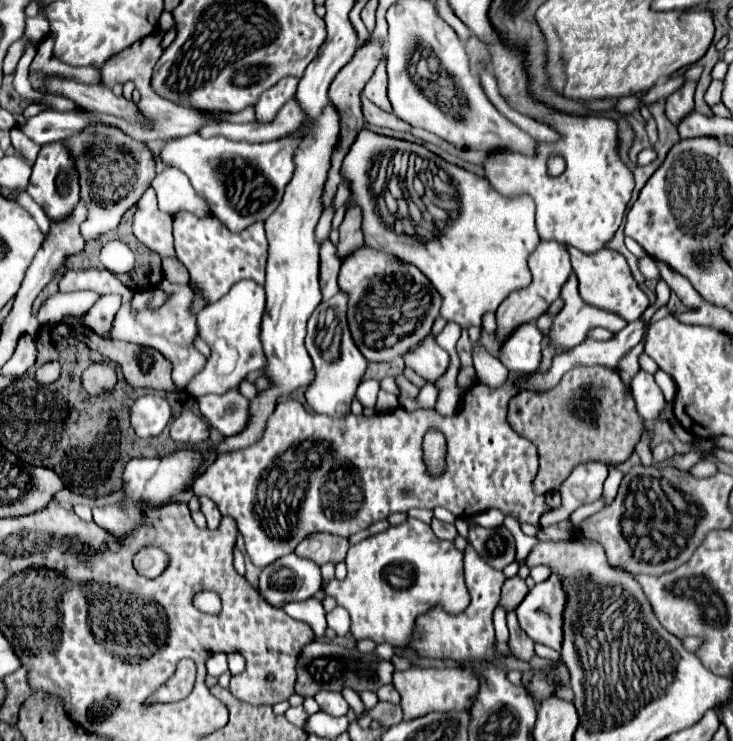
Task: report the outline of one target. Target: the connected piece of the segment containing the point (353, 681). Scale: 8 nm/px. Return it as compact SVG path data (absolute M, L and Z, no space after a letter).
M311 642L303 648L299 662L297 662L297 686L295 692L303 698L307 696L315 696L321 690L333 690L333 692L341 692L343 686L353 688L357 694L371 690L377 692L381 686L391 682L391 674L393 674L393 664L391 660L385 660L381 656L377 656L375 652L359 652L357 648L343 648L331 642Z

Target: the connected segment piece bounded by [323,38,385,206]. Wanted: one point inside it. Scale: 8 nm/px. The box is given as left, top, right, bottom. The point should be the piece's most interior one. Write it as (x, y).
(345, 92)

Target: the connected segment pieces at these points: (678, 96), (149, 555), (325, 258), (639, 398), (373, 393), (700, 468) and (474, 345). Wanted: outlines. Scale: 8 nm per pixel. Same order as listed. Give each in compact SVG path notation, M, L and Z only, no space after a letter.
M695 64L685 76L687 76L687 84L677 90L675 94L671 94L667 98L667 104L665 104L665 114L667 118L671 120L673 126L677 126L681 120L685 120L685 116L689 116L693 110L695 110L695 102L693 102L693 92L695 92L695 86L697 86L697 78L701 76L703 68L699 64Z
M157 546L141 548L133 558L133 566L145 578L157 578L167 568L167 564L169 564L169 556Z
M327 238L321 244L321 292L323 292L323 300L329 300L331 296L335 296L339 292L339 286L337 286L339 268L341 268L341 258L337 256L335 244Z
M639 370L632 380L631 388L637 404L637 412L643 418L643 422L653 420L653 416L657 416L659 410L667 406L661 388L655 384L655 378L649 372Z
M363 380L357 388L357 398L365 408L375 408L377 402L377 392L379 392L379 382L377 380Z
M705 460L705 462L695 464L691 472L693 472L693 476L711 476L711 474L717 474L717 464Z
M469 328L469 340L471 340L471 352L473 352L473 366L477 372L477 378L489 386L501 386L507 380L509 370L495 358L491 356L481 344L481 328Z

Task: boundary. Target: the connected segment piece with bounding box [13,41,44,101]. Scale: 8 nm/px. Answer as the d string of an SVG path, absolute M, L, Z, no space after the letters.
M27 41L25 47L25 56L22 56L18 62L17 70L14 74L13 85L16 92L22 97L40 101L44 95L35 91L30 82L28 82L29 66L35 54L35 45L31 41Z

